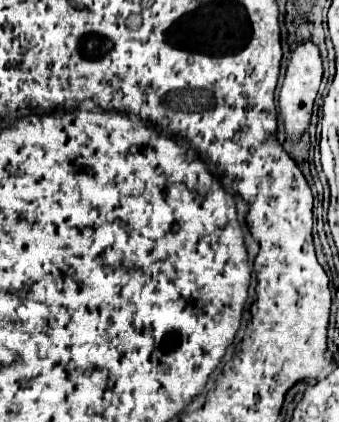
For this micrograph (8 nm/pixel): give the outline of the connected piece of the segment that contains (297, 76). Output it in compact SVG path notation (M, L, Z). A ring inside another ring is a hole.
M311 40L301 42L293 50L293 54L289 58L287 72L285 72L285 80L283 80L283 86L281 86L281 92L279 92L279 106L281 106L283 124L285 124L287 136L293 142L299 142L301 136L303 136L303 132L309 126L311 110L313 110L313 102L317 98L317 92L319 92L321 78L323 78L323 60L321 60L321 52L319 52L317 44L311 42Z

